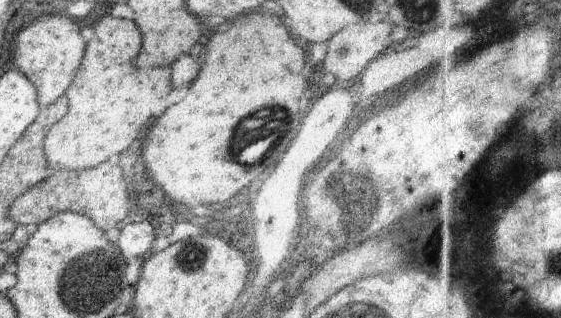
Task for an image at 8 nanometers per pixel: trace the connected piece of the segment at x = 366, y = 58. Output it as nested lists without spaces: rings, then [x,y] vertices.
[[[377,19],[377,23],[355,23],[340,33],[337,33],[328,43],[327,56],[325,58],[325,71],[341,79],[341,83],[349,84],[359,79],[359,75],[375,59],[378,59],[392,45],[389,35],[393,24],[385,19]]]

